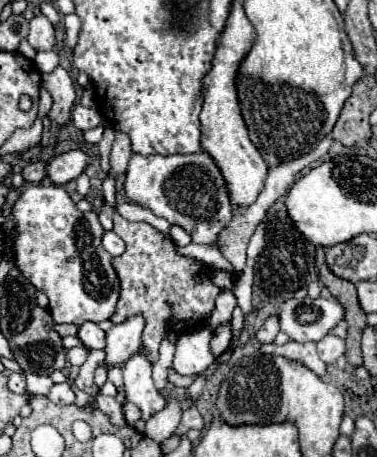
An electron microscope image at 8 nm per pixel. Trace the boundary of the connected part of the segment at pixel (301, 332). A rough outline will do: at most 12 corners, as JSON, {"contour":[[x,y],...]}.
{"contour":[[336,298],[286,300],[280,330],[294,342],[318,342],[340,320]]}

